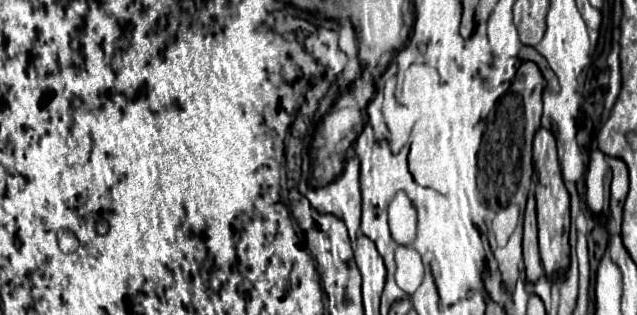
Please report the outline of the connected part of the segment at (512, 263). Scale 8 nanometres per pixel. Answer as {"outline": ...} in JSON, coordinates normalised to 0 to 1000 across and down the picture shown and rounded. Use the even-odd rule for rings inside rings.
{"outline":[[[812,721],[793,784],[777,790],[777,822],[783,829],[783,860],[790,867],[790,898],[796,924],[805,924],[819,844],[821,721]]]}

